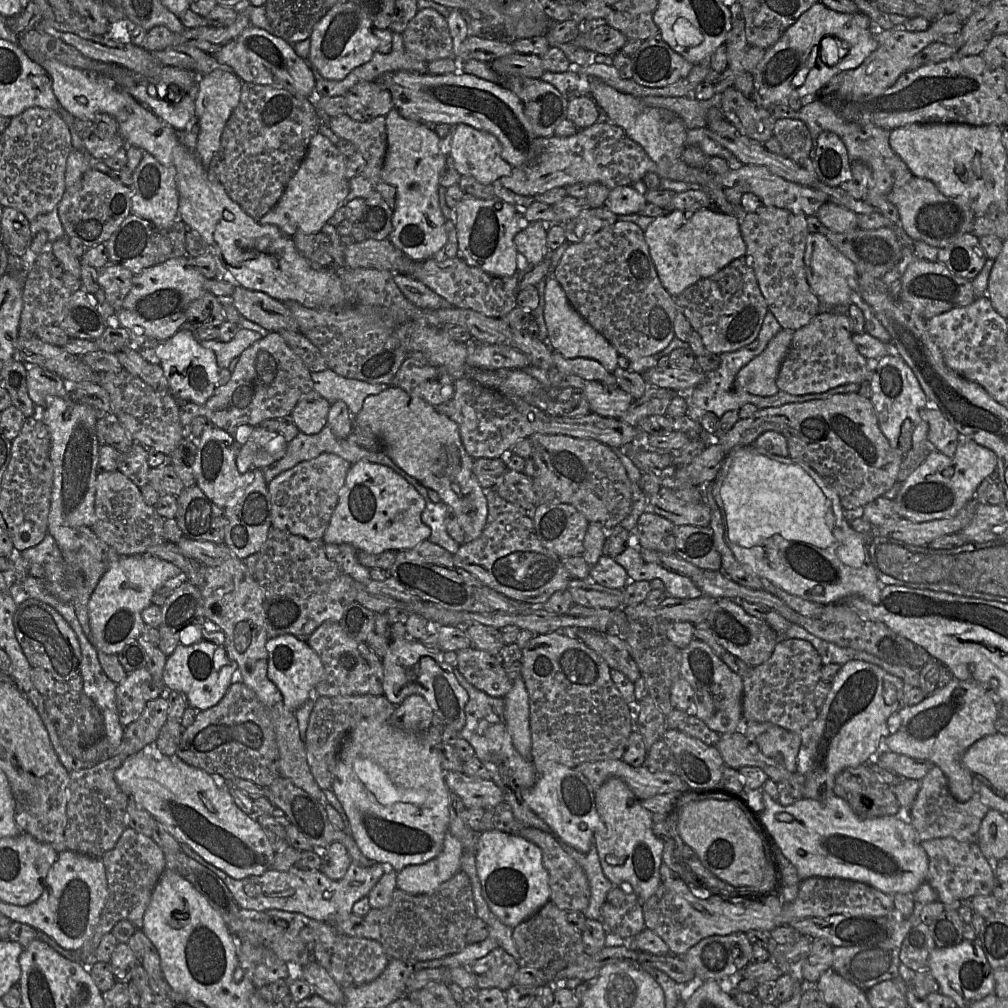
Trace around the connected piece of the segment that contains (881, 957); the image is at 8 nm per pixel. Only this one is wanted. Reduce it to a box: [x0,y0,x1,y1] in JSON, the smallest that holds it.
[832,882,938,991]

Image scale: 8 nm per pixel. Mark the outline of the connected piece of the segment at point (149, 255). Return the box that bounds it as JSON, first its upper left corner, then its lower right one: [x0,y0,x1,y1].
[107,213,189,275]

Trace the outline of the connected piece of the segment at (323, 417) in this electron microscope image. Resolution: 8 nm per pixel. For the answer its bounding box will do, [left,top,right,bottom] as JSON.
[291,390,330,435]

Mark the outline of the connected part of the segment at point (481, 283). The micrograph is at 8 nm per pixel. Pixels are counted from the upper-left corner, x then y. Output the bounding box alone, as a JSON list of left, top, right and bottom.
[409,253,519,318]

